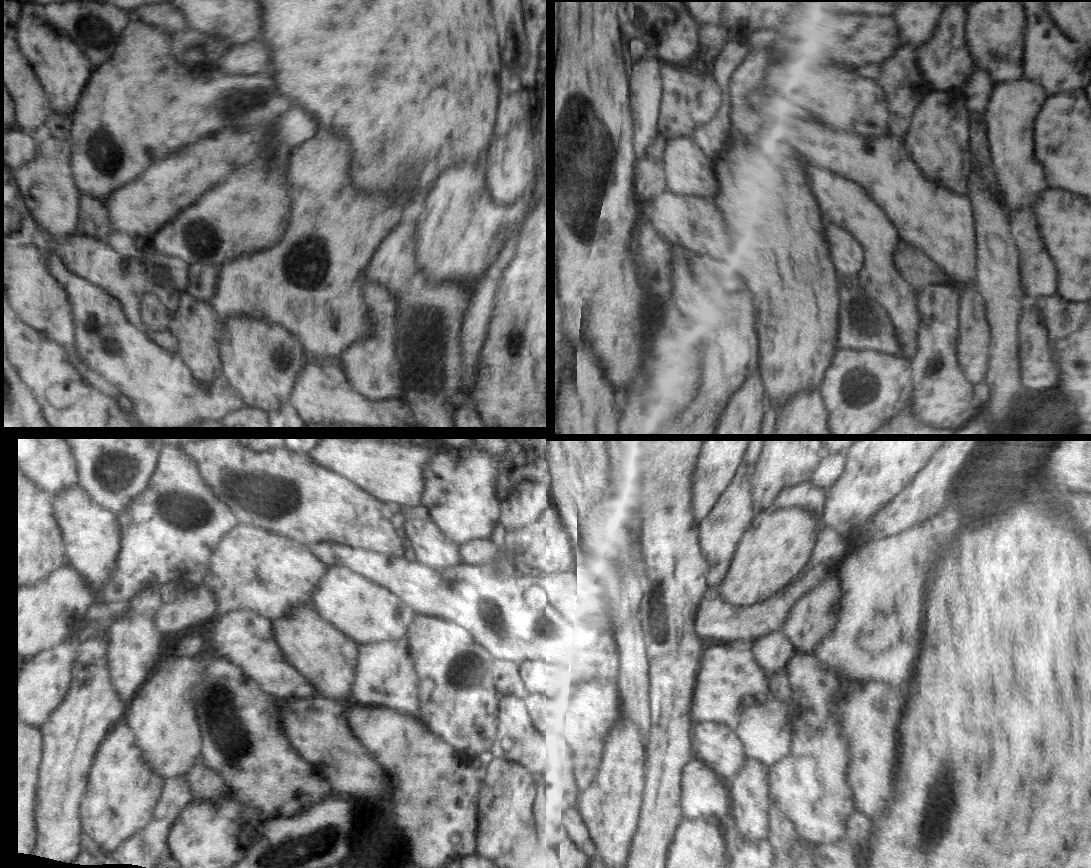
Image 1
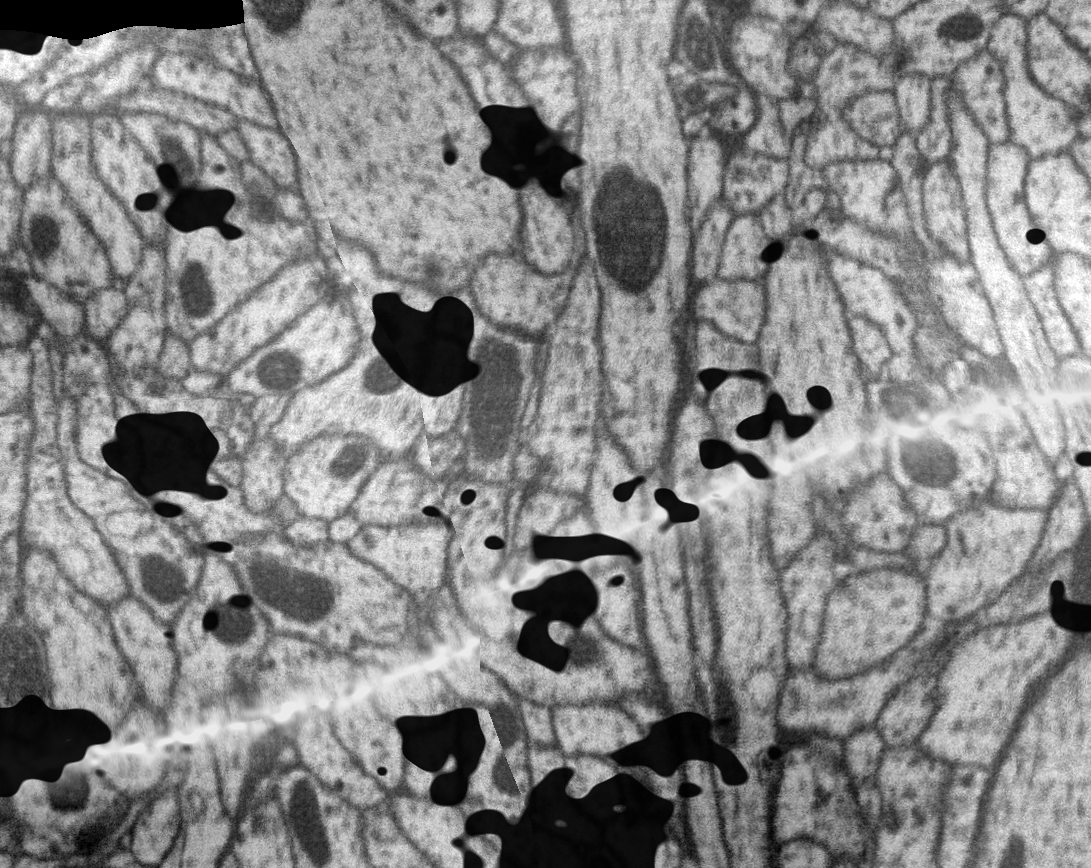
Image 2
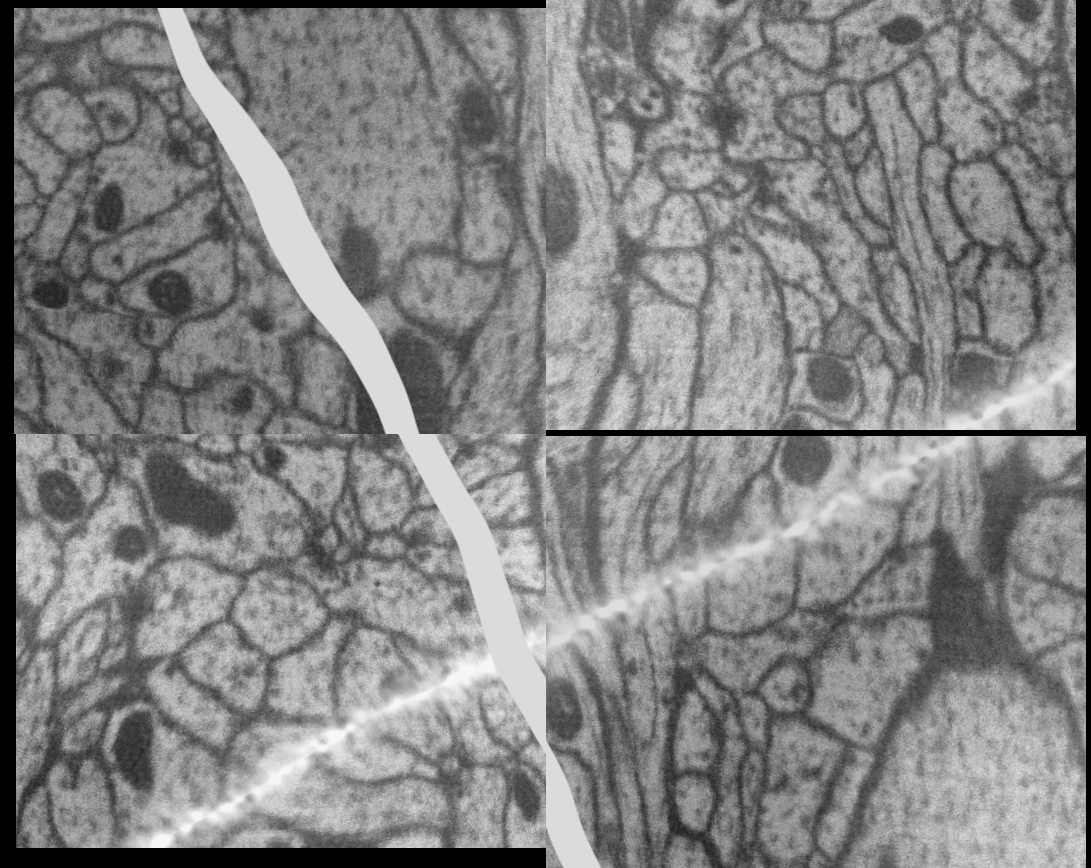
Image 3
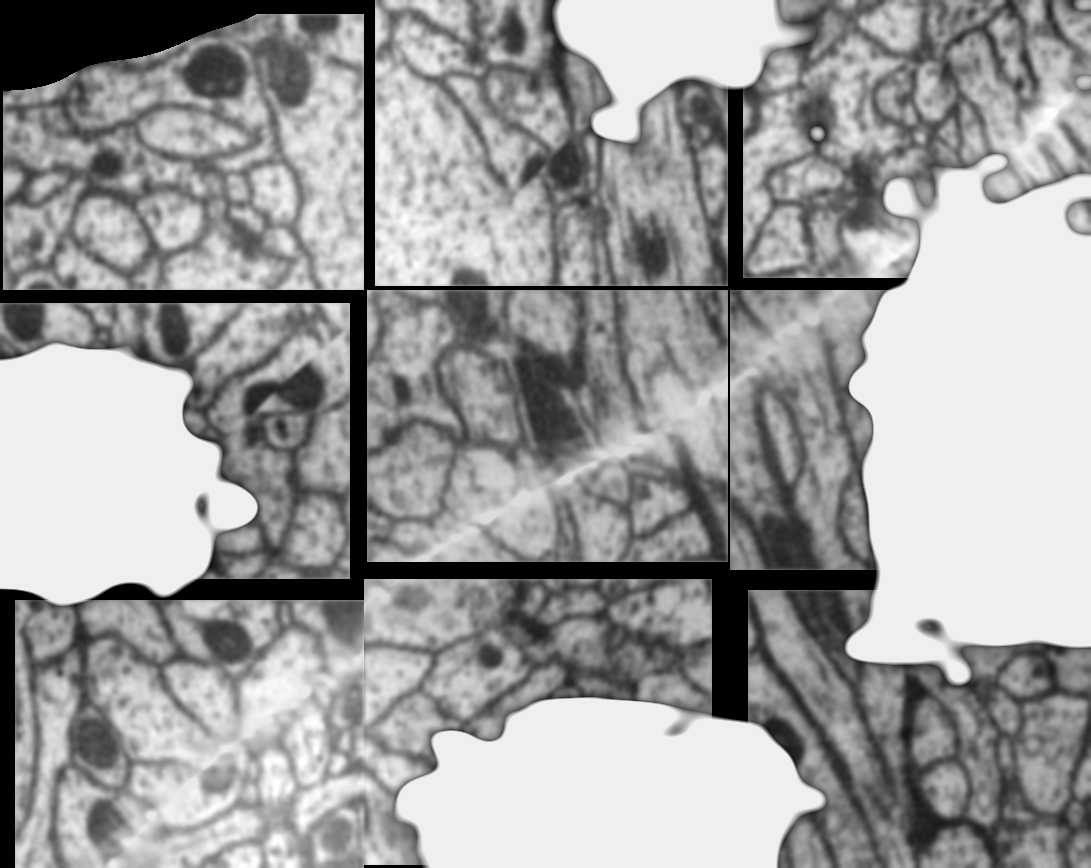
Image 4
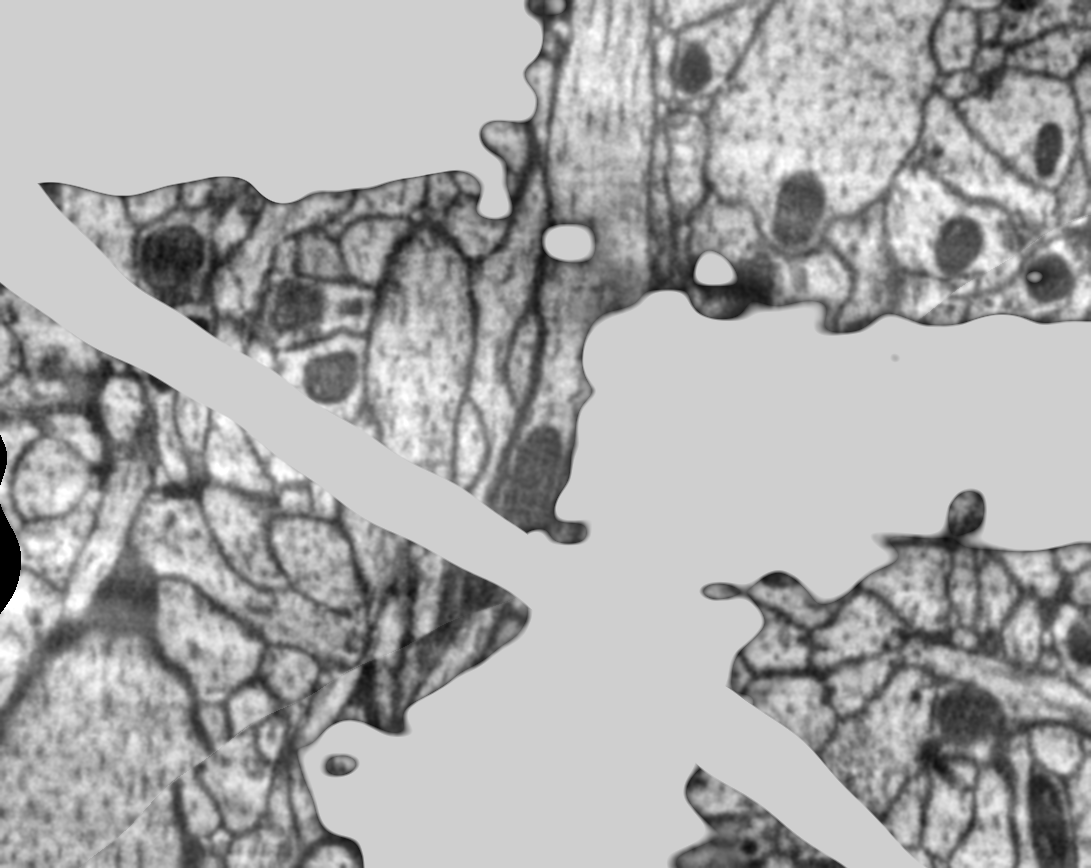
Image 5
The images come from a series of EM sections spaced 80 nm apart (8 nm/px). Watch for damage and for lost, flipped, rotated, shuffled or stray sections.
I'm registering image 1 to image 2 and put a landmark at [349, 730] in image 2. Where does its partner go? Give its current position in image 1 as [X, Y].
[284, 633]

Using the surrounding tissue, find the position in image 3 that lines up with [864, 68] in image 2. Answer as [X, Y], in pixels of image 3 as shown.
[790, 67]

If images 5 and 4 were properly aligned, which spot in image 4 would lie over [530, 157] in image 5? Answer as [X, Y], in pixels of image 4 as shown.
[723, 243]

